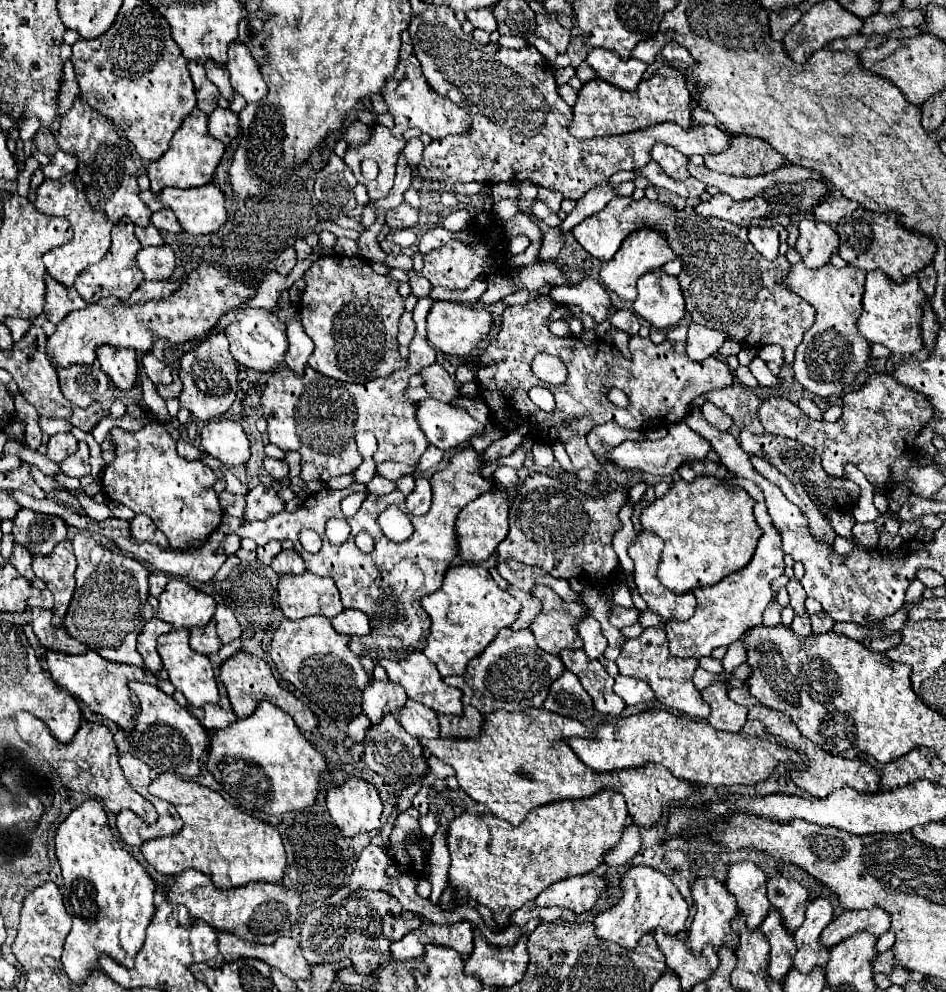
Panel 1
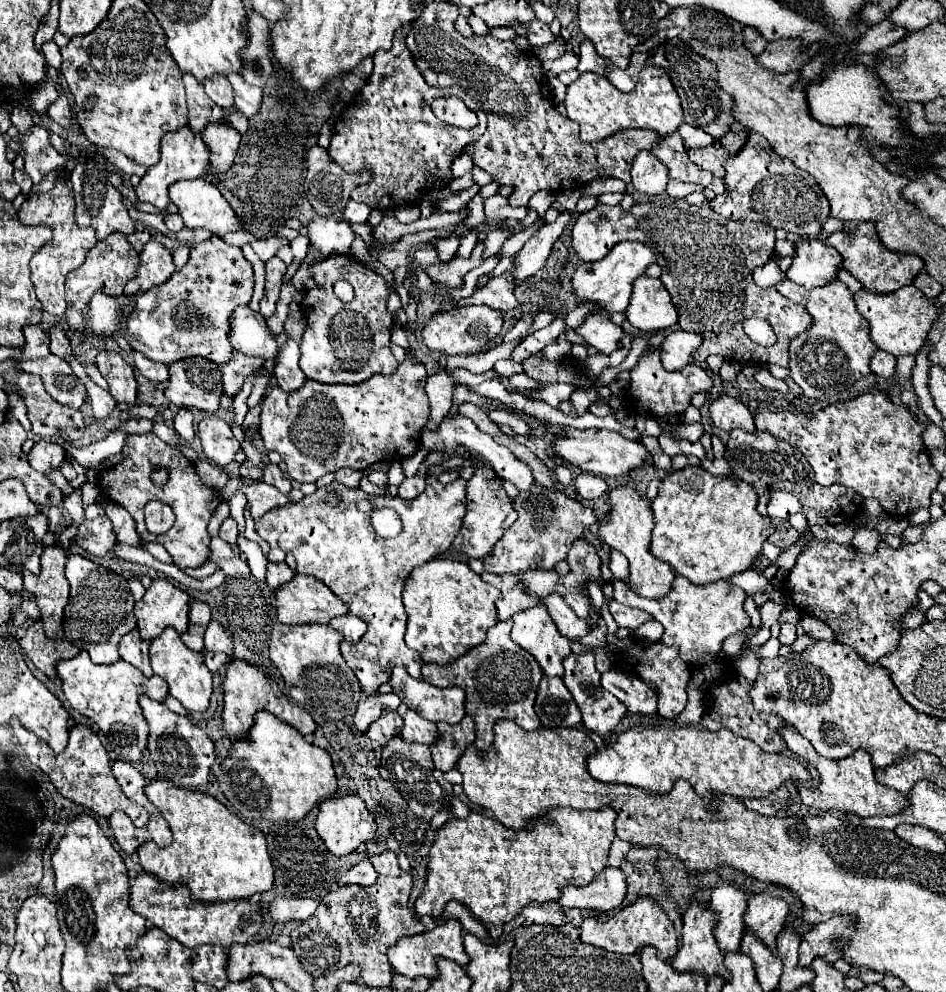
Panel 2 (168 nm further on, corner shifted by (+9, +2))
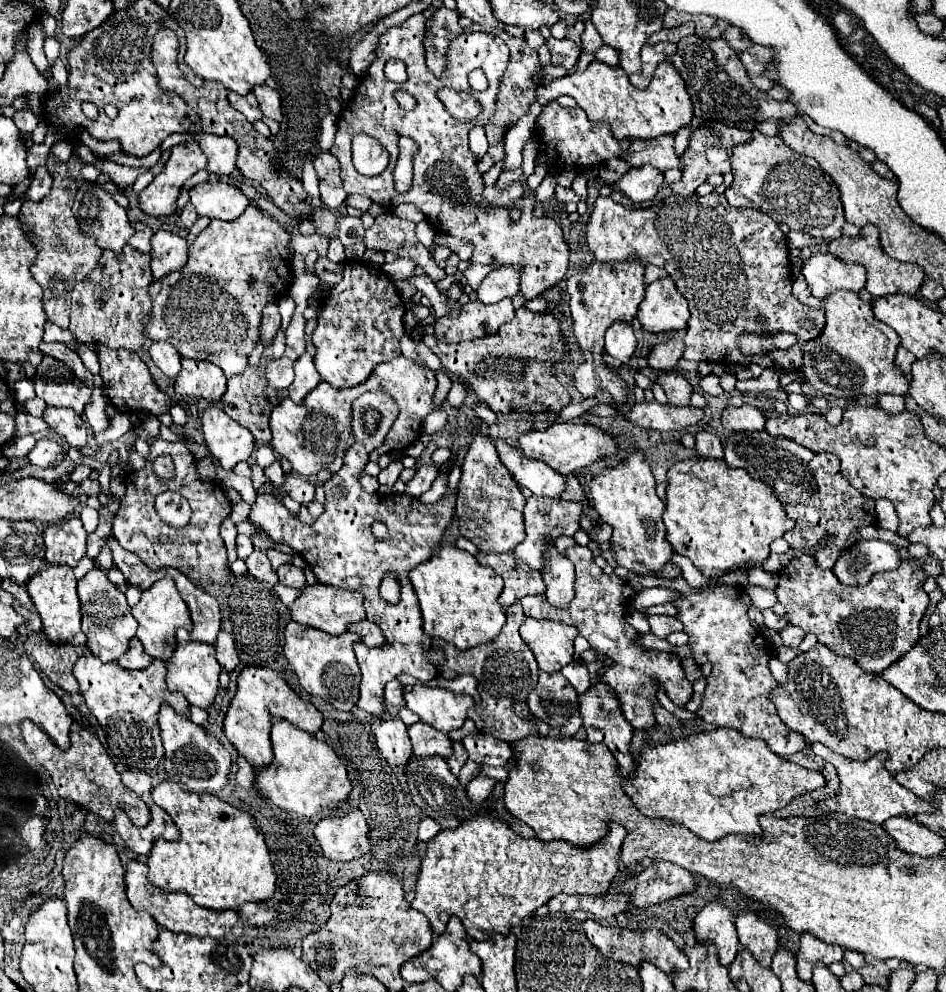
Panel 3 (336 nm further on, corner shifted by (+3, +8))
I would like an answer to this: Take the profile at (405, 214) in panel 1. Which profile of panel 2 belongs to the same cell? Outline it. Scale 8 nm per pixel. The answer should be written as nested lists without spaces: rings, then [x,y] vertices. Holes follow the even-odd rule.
[[[386,211],[384,219],[374,227],[372,235],[376,241],[380,241],[382,245],[388,247],[388,245],[396,243],[400,237],[404,237],[408,233],[418,233],[418,231],[424,231],[424,223],[420,219],[410,225],[402,225],[402,223],[398,223],[398,219],[394,217],[392,211]]]

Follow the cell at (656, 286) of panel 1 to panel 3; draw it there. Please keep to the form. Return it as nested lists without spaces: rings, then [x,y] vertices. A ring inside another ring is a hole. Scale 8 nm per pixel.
[[[670,277],[656,279],[646,287],[646,295],[636,313],[642,327],[650,333],[664,333],[684,329],[690,311],[682,293],[674,287]]]

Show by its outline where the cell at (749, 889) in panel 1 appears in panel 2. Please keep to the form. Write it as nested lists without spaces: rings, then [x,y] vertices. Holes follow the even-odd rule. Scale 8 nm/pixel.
[[[720,881],[720,885],[712,891],[710,911],[718,913],[714,937],[718,939],[720,951],[738,951],[744,933],[742,913],[746,911],[746,893],[728,881]]]

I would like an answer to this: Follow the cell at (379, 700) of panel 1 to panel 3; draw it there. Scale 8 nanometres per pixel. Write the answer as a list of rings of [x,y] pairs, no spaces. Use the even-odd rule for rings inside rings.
[[[390,717],[390,719],[382,721],[378,725],[378,729],[374,731],[378,749],[390,765],[396,765],[402,761],[406,763],[408,757],[412,755],[412,745],[410,745],[406,729],[408,727],[402,723],[400,717]]]

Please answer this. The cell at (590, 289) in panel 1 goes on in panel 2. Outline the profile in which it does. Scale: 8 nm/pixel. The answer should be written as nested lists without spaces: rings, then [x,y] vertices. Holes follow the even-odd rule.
[[[598,311],[598,313],[590,315],[576,329],[576,333],[582,335],[590,345],[594,345],[598,349],[598,353],[604,353],[604,355],[610,355],[612,351],[616,351],[624,337],[622,327],[614,325],[606,311]]]

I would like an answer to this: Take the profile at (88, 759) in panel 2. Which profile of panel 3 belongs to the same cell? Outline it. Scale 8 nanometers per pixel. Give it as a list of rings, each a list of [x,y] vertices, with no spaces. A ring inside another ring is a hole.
[[[28,719],[22,721],[20,723],[20,729],[22,729],[22,737],[24,737],[26,745],[32,749],[32,753],[36,757],[44,757],[42,763],[48,765],[48,767],[52,767],[50,769],[52,781],[54,781],[58,793],[64,799],[70,799],[70,801],[86,807],[88,811],[100,815],[106,821],[112,821],[116,809],[124,809],[128,813],[128,817],[134,821],[136,827],[148,825],[148,821],[150,821],[148,805],[132,789],[128,789],[122,783],[120,773],[114,769],[112,759],[108,757],[104,745],[98,741],[98,737],[94,733],[90,733],[88,729],[76,729],[76,731],[72,731],[70,733],[70,741],[72,741],[70,749],[68,751],[62,751],[32,721],[28,721]],[[56,775],[60,775],[60,777],[56,777]]]

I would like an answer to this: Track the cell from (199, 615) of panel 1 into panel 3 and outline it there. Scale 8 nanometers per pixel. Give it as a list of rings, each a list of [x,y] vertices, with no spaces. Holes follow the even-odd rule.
[[[164,577],[160,581],[156,581],[150,589],[146,589],[142,593],[142,599],[138,601],[138,605],[132,607],[132,615],[136,617],[138,625],[138,633],[136,637],[142,641],[144,649],[154,657],[154,659],[168,659],[172,655],[172,649],[176,645],[174,641],[174,633],[178,627],[184,629],[192,629],[192,619],[190,619],[190,611],[188,605],[184,603],[184,599],[180,597],[172,577]]]

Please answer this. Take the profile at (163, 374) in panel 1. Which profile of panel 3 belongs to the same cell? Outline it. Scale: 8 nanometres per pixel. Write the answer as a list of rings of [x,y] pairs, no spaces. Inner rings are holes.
[[[152,343],[150,345],[150,357],[166,377],[174,379],[180,373],[180,355],[176,355],[176,349],[172,349],[172,345]]]

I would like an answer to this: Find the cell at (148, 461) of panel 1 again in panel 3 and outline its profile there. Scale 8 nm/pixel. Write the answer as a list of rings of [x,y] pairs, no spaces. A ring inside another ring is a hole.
[[[160,435],[148,441],[150,455],[146,457],[146,467],[142,471],[132,471],[124,475],[126,495],[122,497],[122,507],[116,513],[114,521],[114,537],[126,549],[136,553],[150,569],[160,567],[174,567],[182,571],[192,583],[226,583],[230,569],[226,565],[226,547],[220,537],[220,523],[230,515],[230,501],[226,499],[224,489],[214,481],[202,481],[196,473],[194,455],[186,449],[184,443],[164,441]],[[170,453],[176,465],[176,477],[168,483],[162,483],[154,471],[152,461],[160,455]],[[162,491],[176,491],[180,493],[192,507],[190,523],[184,529],[172,529],[172,539],[168,537],[168,527],[158,519],[154,511],[154,499]]]

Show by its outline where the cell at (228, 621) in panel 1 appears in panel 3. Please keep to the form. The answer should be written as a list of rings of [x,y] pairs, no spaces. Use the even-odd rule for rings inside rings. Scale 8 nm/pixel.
[[[220,631],[214,647],[216,647],[216,659],[222,665],[222,669],[232,671],[238,665],[238,651],[234,639],[226,631]]]

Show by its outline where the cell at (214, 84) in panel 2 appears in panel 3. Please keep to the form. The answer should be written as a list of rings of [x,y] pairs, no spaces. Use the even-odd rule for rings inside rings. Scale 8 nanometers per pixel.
[[[228,93],[228,101],[234,109],[238,109],[250,123],[262,119],[262,111],[258,107],[258,101],[252,93],[248,95],[238,95],[238,93]]]

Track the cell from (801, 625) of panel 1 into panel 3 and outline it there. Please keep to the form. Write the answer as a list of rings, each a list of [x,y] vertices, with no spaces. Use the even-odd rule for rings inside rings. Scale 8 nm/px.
[[[788,625],[784,631],[780,631],[780,637],[782,637],[782,643],[786,647],[798,647],[800,641],[804,639],[806,631],[800,629],[800,627],[794,627],[794,625]]]

